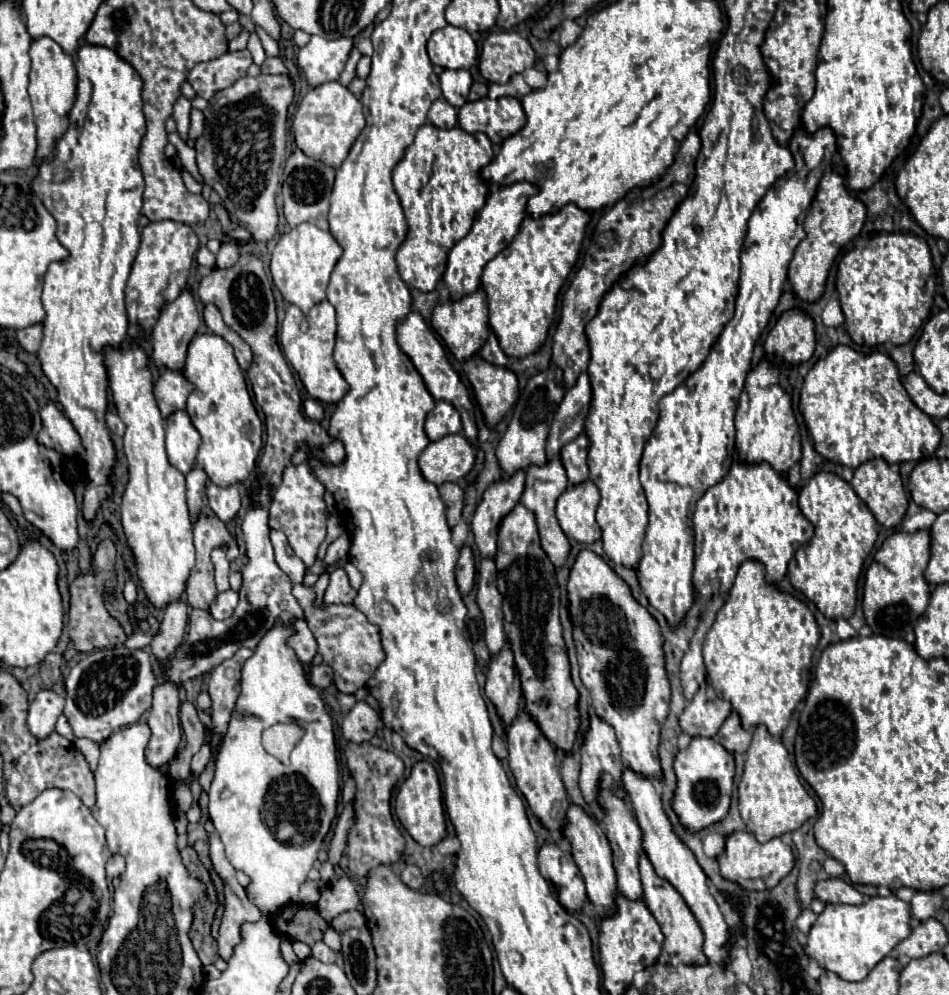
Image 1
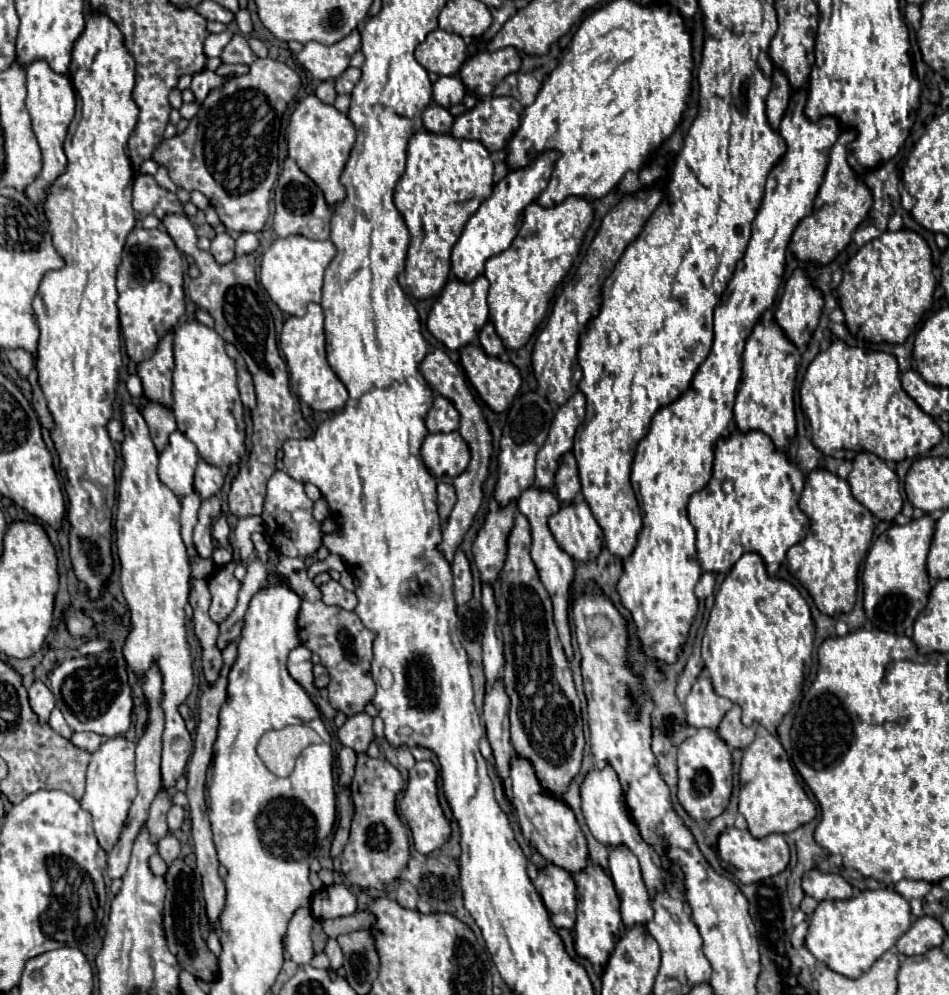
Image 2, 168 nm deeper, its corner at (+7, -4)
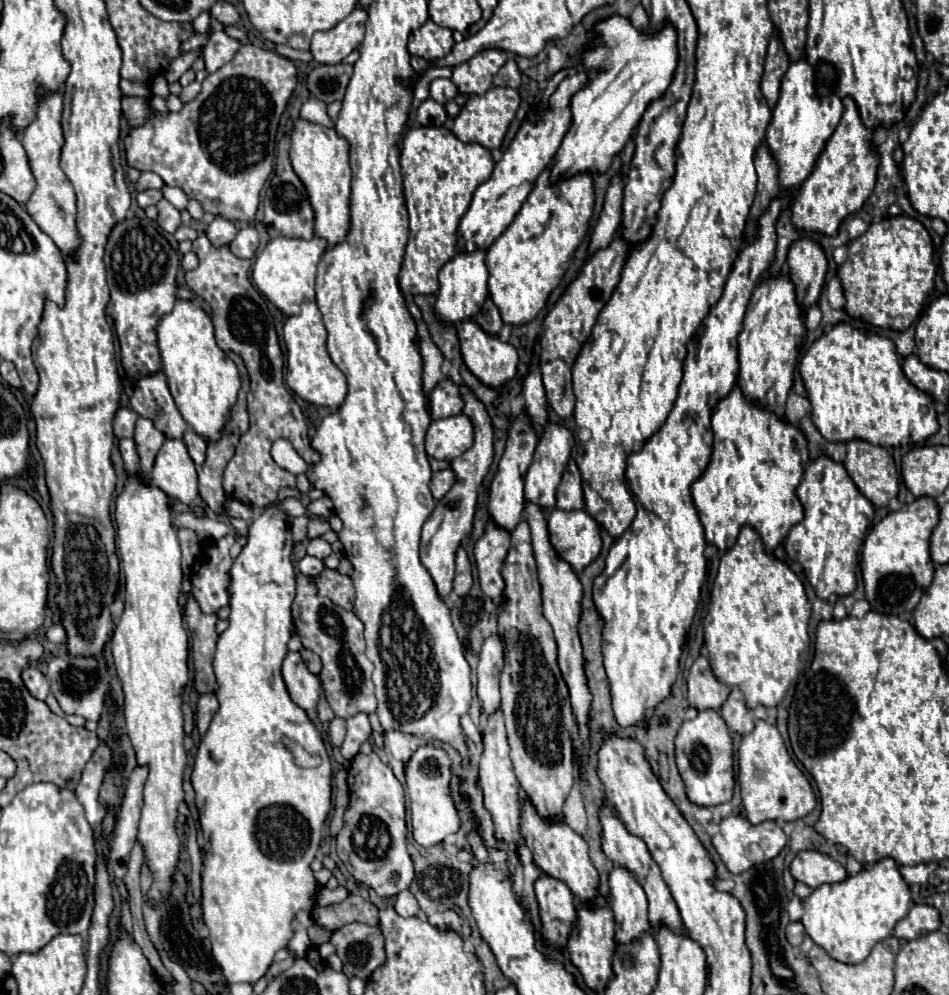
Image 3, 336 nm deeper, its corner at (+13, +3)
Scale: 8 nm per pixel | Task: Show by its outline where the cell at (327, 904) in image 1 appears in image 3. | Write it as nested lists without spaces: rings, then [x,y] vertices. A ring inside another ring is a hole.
[[[339,886],[339,888],[335,888],[335,890],[321,888],[321,890],[317,892],[317,904],[319,904],[319,906],[337,904],[337,902],[343,902],[347,896],[349,896],[349,892],[347,892],[343,886]]]

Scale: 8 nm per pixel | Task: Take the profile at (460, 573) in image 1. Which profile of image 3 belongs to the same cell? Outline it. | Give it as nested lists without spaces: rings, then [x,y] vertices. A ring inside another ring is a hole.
[[[463,548],[457,550],[457,570],[455,570],[455,584],[453,592],[457,596],[465,596],[473,584],[473,574],[471,574],[471,563],[467,558],[467,552]]]

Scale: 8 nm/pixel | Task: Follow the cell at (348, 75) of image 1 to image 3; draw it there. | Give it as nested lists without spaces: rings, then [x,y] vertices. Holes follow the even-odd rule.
[[[309,98],[309,100],[303,104],[303,108],[301,108],[301,118],[307,120],[307,122],[311,122],[311,124],[321,124],[321,126],[325,126],[325,128],[333,128],[333,126],[335,126],[335,124],[331,122],[331,118],[327,116],[327,106],[325,106],[321,100],[317,100],[317,98]]]

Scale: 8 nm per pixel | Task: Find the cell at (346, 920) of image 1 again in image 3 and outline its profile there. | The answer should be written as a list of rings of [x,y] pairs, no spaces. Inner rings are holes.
[[[349,894],[343,902],[339,904],[331,904],[331,906],[315,906],[311,916],[315,922],[319,922],[319,926],[327,928],[327,930],[339,930],[341,926],[349,924],[349,922],[363,922],[369,926],[375,926],[379,922],[379,910],[369,902],[363,900],[361,896]]]

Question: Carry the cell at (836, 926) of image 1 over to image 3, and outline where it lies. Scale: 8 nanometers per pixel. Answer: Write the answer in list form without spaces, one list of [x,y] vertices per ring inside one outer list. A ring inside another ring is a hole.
[[[883,858],[867,868],[863,868],[859,874],[855,876],[847,876],[843,882],[837,884],[821,884],[819,888],[813,890],[813,894],[803,902],[805,906],[805,914],[801,918],[805,932],[813,938],[815,944],[819,944],[821,948],[827,950],[827,954],[839,962],[845,964],[859,964],[863,962],[871,948],[885,940],[887,936],[893,934],[893,928],[899,920],[903,920],[903,916],[907,916],[909,908],[911,908],[911,890],[907,886],[907,882],[903,880],[901,872],[899,872],[899,864],[893,858]]]

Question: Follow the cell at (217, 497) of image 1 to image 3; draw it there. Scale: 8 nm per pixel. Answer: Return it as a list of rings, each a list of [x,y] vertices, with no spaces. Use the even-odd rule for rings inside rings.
[[[187,430],[187,432],[185,432],[183,442],[185,442],[187,452],[189,452],[189,456],[193,458],[193,462],[195,462],[197,466],[201,466],[203,460],[205,460],[205,448],[207,448],[207,442],[205,442],[197,432],[193,432],[193,430]]]

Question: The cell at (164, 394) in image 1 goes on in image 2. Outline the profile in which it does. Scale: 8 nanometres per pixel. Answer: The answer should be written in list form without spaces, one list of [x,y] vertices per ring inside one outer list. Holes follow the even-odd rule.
[[[149,401],[143,409],[143,417],[149,425],[149,431],[151,431],[151,439],[157,447],[157,451],[163,451],[165,443],[167,443],[167,437],[177,429],[177,421],[175,421],[175,415],[173,415],[173,409],[169,409],[167,405],[163,403],[157,403],[157,401]]]

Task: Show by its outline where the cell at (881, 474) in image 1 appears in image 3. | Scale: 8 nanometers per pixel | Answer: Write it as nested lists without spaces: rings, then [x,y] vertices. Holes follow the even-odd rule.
[[[851,440],[847,442],[847,456],[845,456],[847,474],[853,478],[857,488],[867,496],[875,506],[887,506],[891,498],[899,492],[899,474],[891,454],[883,446],[873,446],[865,440]]]

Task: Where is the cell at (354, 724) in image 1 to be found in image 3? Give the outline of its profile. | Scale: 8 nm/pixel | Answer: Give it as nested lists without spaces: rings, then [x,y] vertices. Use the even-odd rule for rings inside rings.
[[[357,714],[353,718],[347,720],[347,736],[345,736],[345,742],[341,746],[341,754],[343,758],[351,760],[357,752],[359,752],[359,746],[371,736],[371,724],[369,724],[369,718],[367,714]]]

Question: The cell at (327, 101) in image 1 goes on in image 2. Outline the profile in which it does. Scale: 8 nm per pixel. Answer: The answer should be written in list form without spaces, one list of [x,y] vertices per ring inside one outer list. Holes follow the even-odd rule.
[[[307,95],[297,103],[287,127],[289,157],[295,159],[295,163],[321,187],[321,191],[325,191],[325,199],[331,207],[345,197],[339,175],[349,159],[349,151],[355,143],[355,133],[357,131],[351,119],[345,113],[337,111],[335,105],[323,103],[317,95]]]

